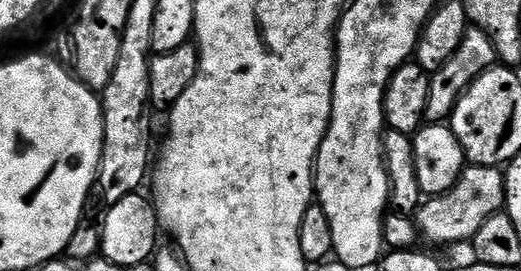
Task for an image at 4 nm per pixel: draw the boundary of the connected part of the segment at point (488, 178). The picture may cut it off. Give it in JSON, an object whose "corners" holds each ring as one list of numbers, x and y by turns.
{"corners":[[466,165,459,180,447,192,426,197,415,215,420,237,437,246,452,242,472,243,475,232,483,228,483,220,505,209,505,175,496,166]]}

